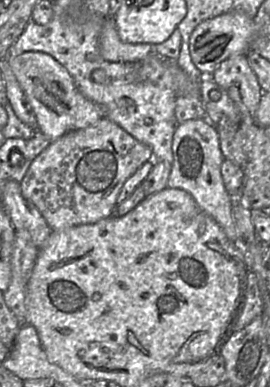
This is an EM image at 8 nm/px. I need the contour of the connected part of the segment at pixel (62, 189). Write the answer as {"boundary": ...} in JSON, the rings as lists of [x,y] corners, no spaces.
{"boundary":[[[102,118],[86,128],[61,136],[44,149],[31,163],[21,181],[21,193],[41,213],[52,231],[68,227],[94,224],[112,216],[117,197],[125,182],[145,162],[153,161],[152,149],[139,142],[118,124]]]}

